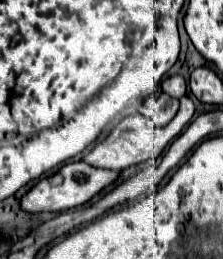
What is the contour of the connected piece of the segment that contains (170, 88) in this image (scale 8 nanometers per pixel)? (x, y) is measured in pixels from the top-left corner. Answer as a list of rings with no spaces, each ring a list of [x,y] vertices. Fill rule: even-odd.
[[[169,76],[163,82],[163,92],[167,92],[173,98],[181,98],[187,94],[187,82],[183,76]]]

